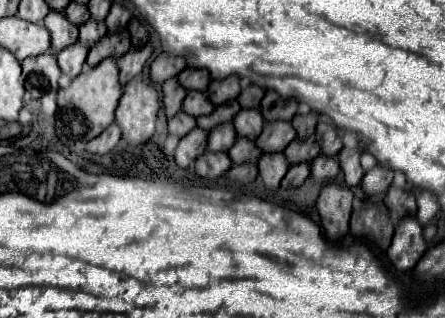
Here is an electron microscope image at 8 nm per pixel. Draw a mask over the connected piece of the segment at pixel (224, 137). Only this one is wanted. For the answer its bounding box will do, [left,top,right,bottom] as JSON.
[209,122,237,152]

